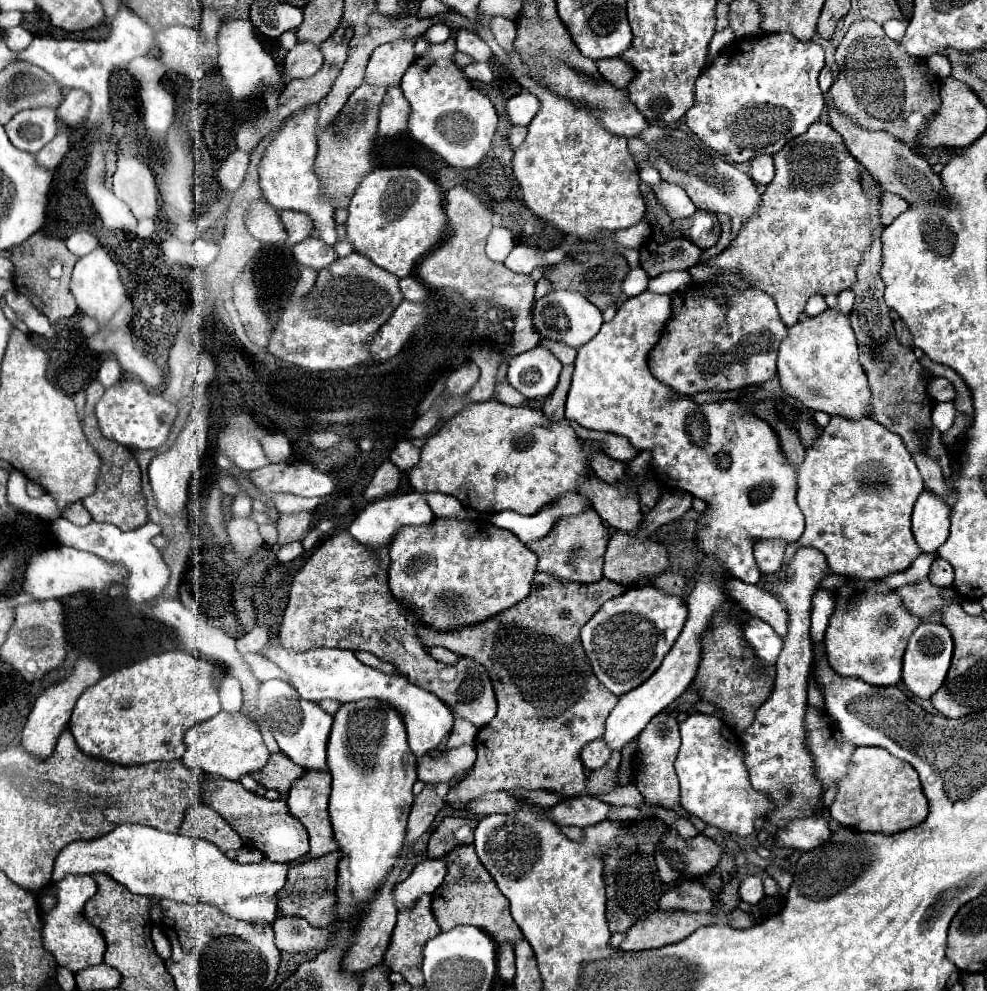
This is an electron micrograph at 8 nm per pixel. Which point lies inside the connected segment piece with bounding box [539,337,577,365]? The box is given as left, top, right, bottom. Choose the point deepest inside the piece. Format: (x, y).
(565, 354)

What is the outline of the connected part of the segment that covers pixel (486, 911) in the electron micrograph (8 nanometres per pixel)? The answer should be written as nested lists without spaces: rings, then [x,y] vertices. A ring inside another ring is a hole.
[[[459,845],[457,849],[449,851],[443,861],[447,863],[447,875],[441,883],[441,887],[433,893],[433,915],[441,927],[441,931],[449,931],[457,925],[473,925],[483,929],[485,933],[489,933],[495,943],[503,945],[517,945],[523,935],[517,929],[515,935],[515,921],[509,913],[509,901],[505,899],[505,895],[497,889],[493,877],[489,875],[489,871],[481,865],[479,857],[475,855],[473,845]]]

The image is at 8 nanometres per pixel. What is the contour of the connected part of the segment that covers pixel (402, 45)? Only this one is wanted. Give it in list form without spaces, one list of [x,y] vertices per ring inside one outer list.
[[[401,39],[379,45],[367,63],[363,81],[369,85],[383,85],[385,89],[399,87],[407,67],[415,61],[415,39]]]

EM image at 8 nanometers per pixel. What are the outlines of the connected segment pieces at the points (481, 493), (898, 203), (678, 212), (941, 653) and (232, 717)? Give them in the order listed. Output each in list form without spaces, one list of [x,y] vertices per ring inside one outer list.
[[[489,399],[469,405],[469,409],[449,419],[435,435],[431,435],[421,449],[417,467],[407,471],[407,479],[417,493],[453,495],[465,507],[479,509],[481,513],[499,513],[511,509],[521,515],[533,515],[537,509],[551,503],[559,493],[575,491],[577,477],[589,471],[587,455],[591,451],[599,451],[599,447],[595,443],[581,441],[575,435],[569,419],[549,421],[543,411],[525,405],[509,407]]]
[[[883,193],[881,201],[879,201],[879,221],[881,221],[881,225],[885,223],[885,227],[887,227],[889,223],[893,223],[893,219],[899,217],[907,207],[909,207],[909,203],[905,199],[901,199],[899,195]]]
[[[661,181],[653,187],[653,193],[655,193],[657,203],[667,211],[667,215],[671,219],[685,219],[685,217],[691,217],[697,211],[693,207],[691,199],[685,195],[683,187],[679,187],[679,185]]]
[[[921,623],[913,635],[909,637],[907,651],[903,655],[903,683],[905,687],[921,699],[931,699],[933,693],[939,691],[947,677],[947,669],[951,665],[953,655],[953,639],[949,631],[939,623]]]
[[[221,711],[215,717],[197,723],[185,733],[187,751],[181,757],[181,763],[189,769],[201,769],[213,777],[225,777],[229,781],[241,781],[243,775],[261,771],[269,759],[269,749],[263,743],[263,737],[257,725],[243,713]]]

